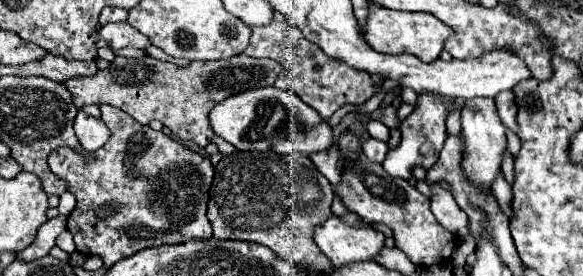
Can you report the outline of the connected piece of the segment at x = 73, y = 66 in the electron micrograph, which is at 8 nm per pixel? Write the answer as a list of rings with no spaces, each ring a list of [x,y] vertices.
[[[44,57],[42,61],[36,63],[28,63],[24,65],[24,69],[20,69],[20,73],[16,75],[42,75],[42,77],[50,77],[52,81],[68,81],[72,77],[92,77],[98,71],[96,61],[66,61],[64,57]]]

